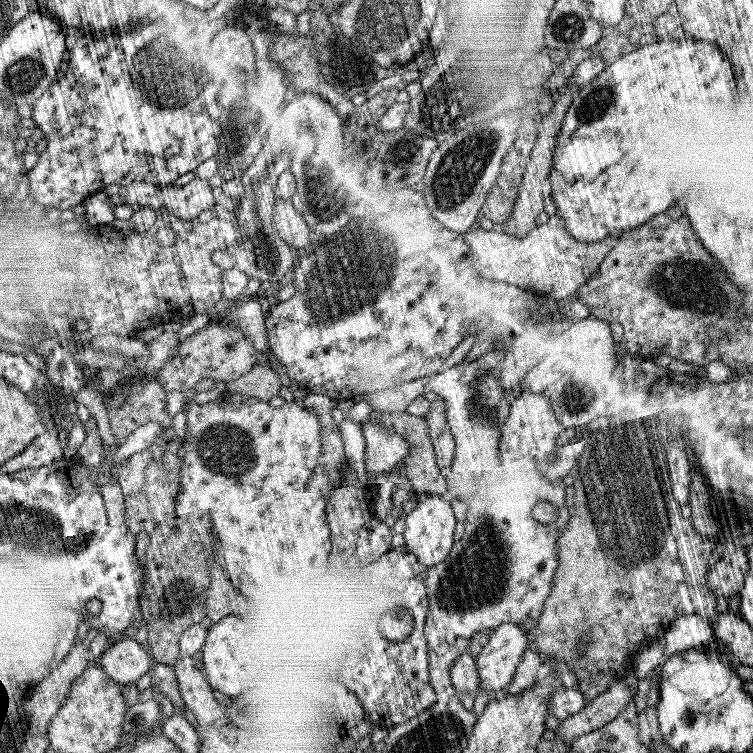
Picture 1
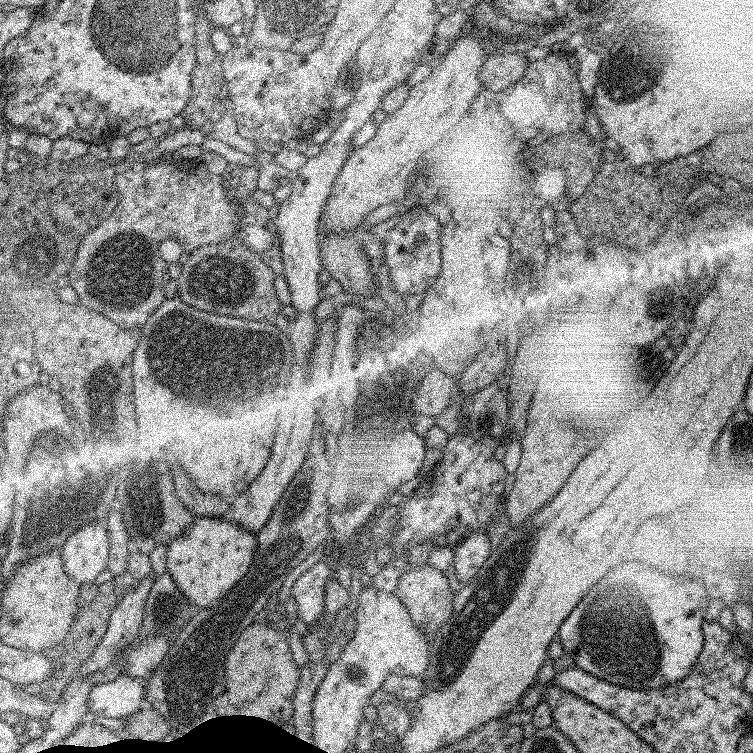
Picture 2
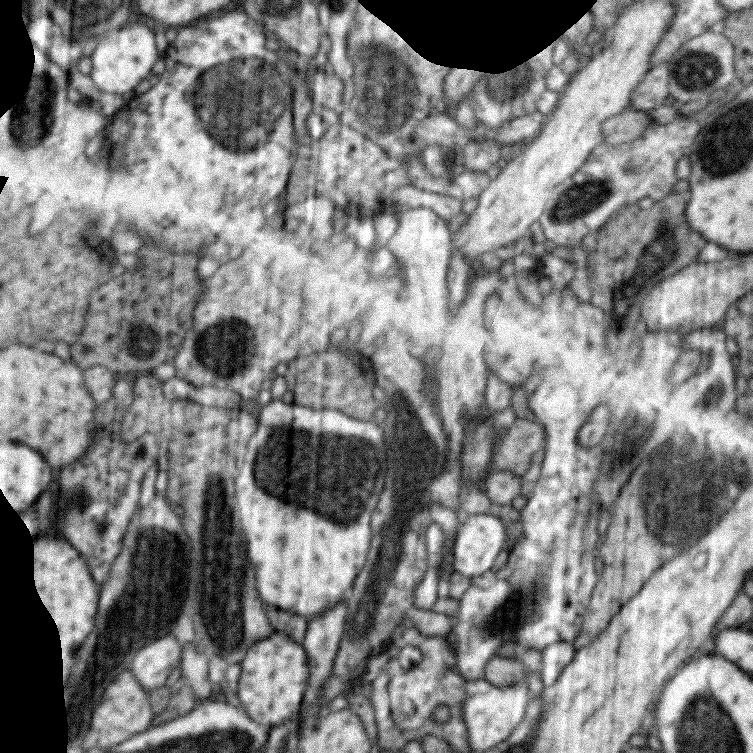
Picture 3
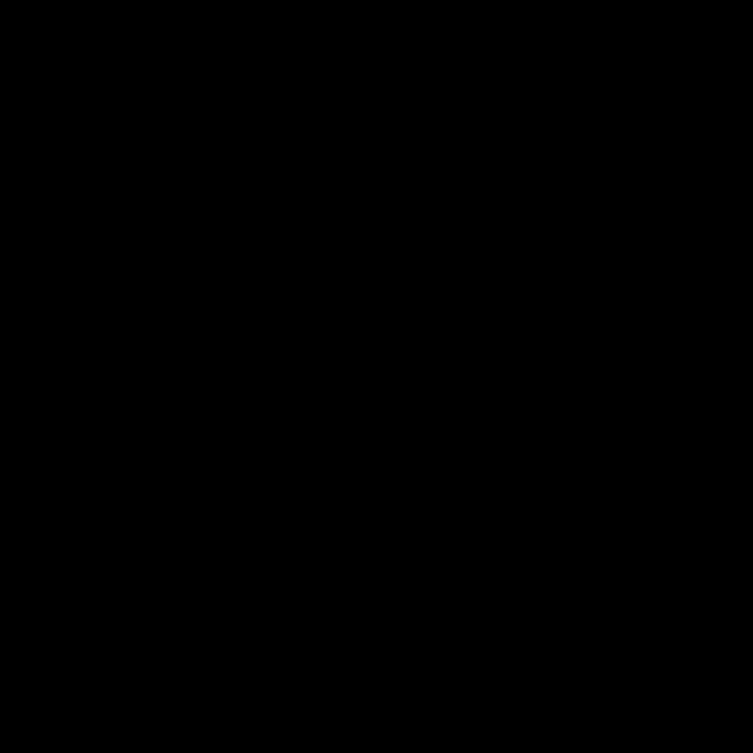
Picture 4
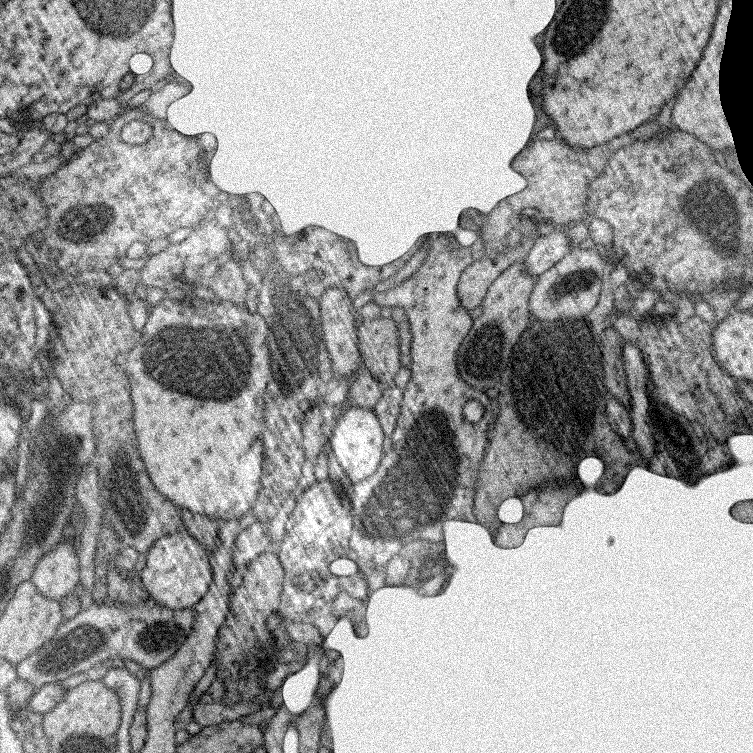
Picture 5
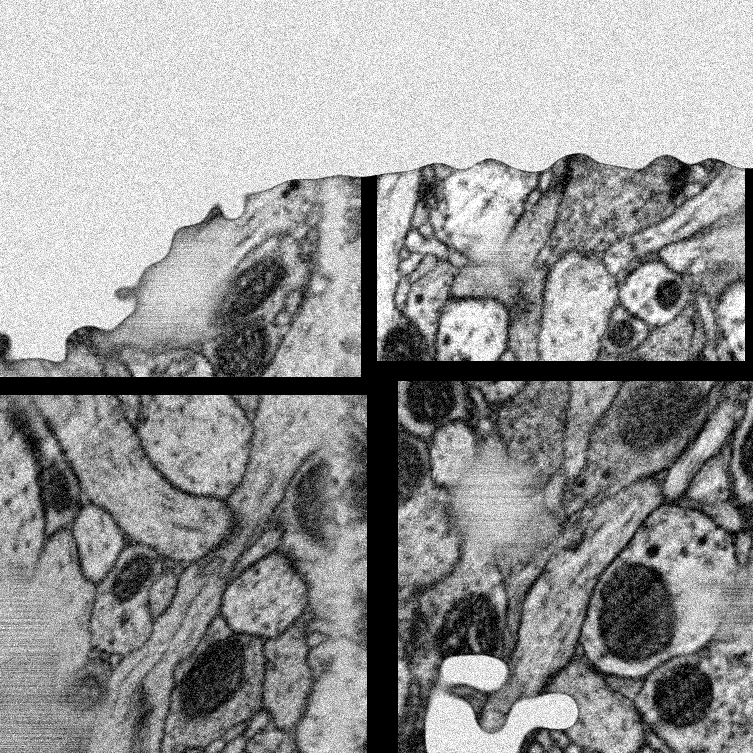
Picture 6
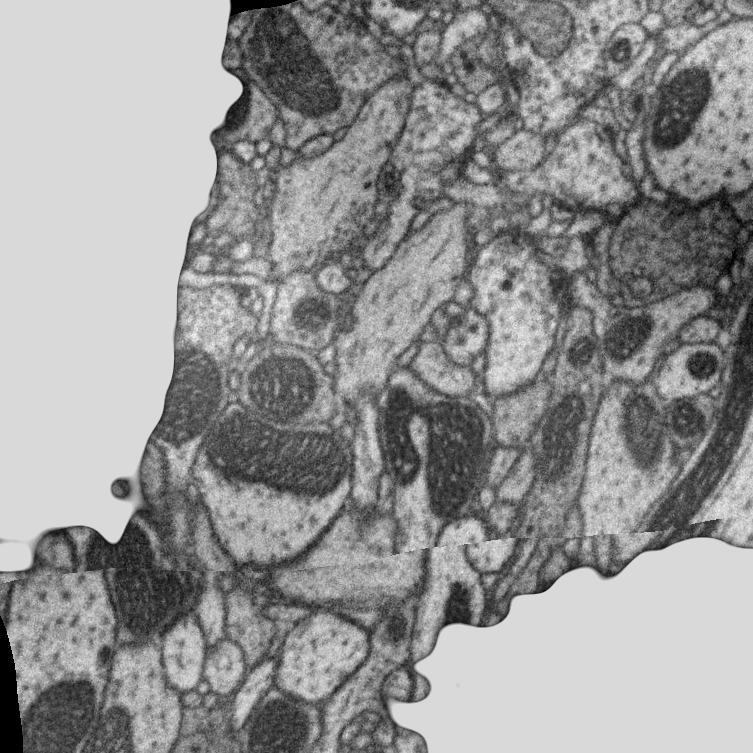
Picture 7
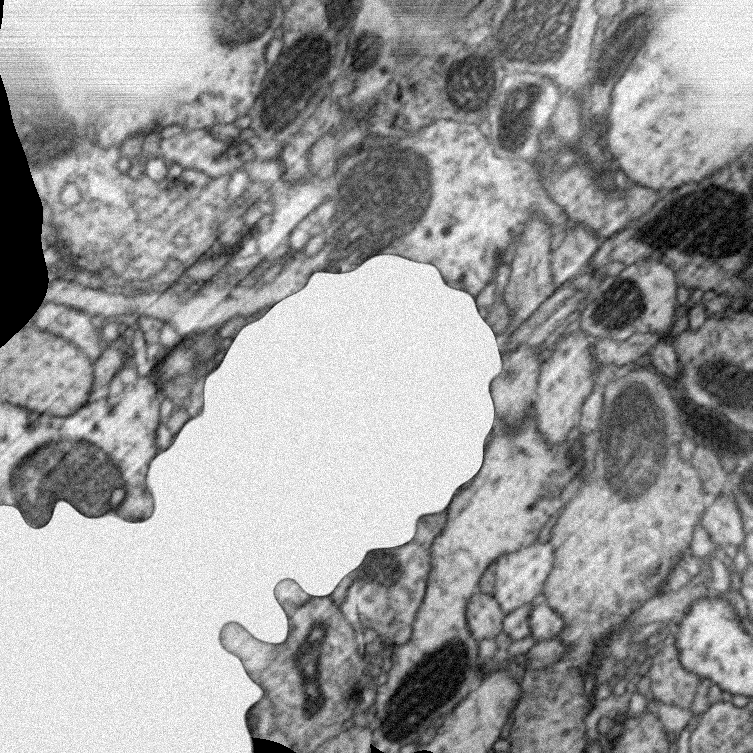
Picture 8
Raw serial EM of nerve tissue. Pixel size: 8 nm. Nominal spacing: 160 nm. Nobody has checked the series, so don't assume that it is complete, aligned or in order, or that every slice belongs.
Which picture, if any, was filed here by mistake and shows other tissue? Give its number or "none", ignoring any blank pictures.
none

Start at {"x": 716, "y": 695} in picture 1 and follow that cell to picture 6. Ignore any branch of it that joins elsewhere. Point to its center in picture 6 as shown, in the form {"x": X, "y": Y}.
{"x": 663, "y": 597}

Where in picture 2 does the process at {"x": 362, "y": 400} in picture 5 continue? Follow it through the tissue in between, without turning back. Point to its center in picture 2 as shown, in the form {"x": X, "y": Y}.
{"x": 432, "y": 397}

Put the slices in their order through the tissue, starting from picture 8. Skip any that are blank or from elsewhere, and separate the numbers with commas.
8, 1, 5, 3, 2, 7, 6

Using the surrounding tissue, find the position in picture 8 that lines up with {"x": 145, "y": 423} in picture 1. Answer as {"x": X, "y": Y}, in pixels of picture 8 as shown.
{"x": 191, "y": 375}

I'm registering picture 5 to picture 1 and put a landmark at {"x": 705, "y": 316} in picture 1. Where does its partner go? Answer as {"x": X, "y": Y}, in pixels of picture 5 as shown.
{"x": 686, "y": 241}

